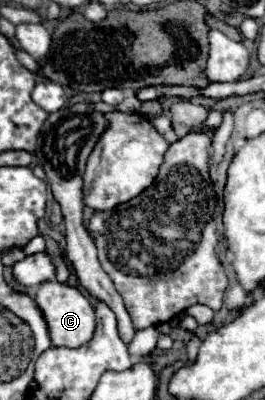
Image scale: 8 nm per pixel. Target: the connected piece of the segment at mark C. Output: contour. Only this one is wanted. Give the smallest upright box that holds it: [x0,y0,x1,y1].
[34,281,96,347]

